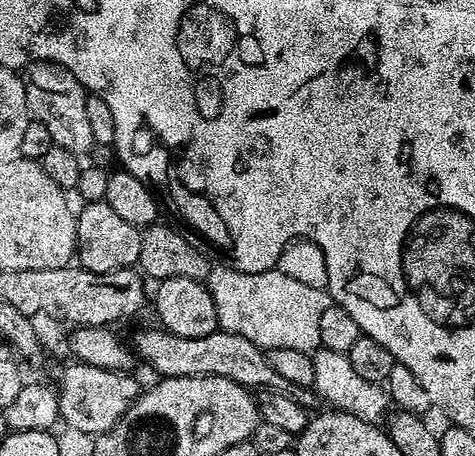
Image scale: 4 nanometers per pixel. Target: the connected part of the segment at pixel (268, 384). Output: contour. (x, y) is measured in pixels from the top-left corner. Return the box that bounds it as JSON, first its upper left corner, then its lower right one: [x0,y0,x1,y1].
[134,326,314,405]

